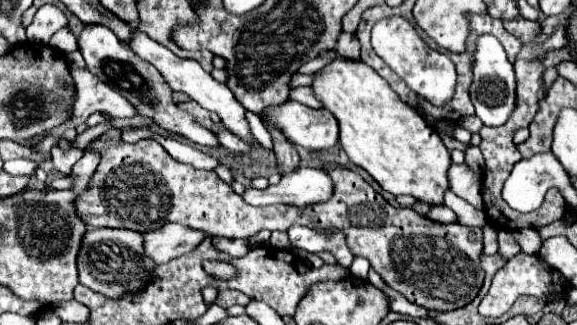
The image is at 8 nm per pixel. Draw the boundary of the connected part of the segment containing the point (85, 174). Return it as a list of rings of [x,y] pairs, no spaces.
[[[85,150],[85,156],[71,168],[71,178],[73,178],[73,190],[79,194],[81,190],[85,190],[85,186],[89,184],[91,176],[95,174],[95,168],[99,164],[99,154],[93,154],[93,150]]]

